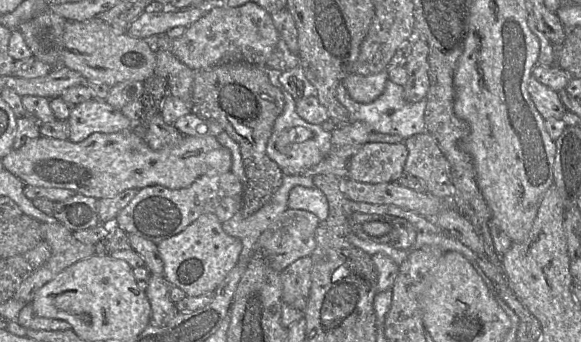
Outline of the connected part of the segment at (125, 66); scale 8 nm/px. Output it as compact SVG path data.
M98 17L85 21L67 21L64 27L62 65L79 72L87 81L112 87L126 81L145 82L155 74L156 51L141 38L115 30Z

